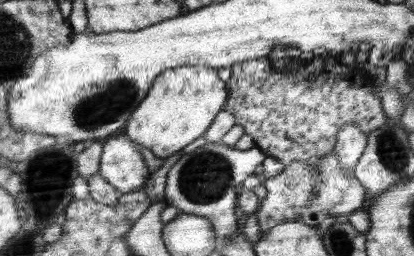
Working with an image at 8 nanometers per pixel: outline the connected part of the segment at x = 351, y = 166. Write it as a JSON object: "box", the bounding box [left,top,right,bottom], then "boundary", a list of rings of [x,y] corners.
{"box":[334,123,367,173],"boundary":[[[347,123],[339,129],[337,144],[334,146],[337,161],[343,171],[354,173],[355,165],[367,147],[366,134],[357,123]]]}

